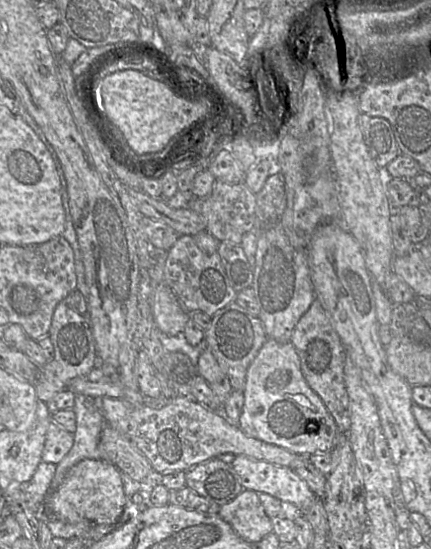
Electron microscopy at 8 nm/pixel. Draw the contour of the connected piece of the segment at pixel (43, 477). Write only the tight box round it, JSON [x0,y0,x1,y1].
[18,462,56,512]

